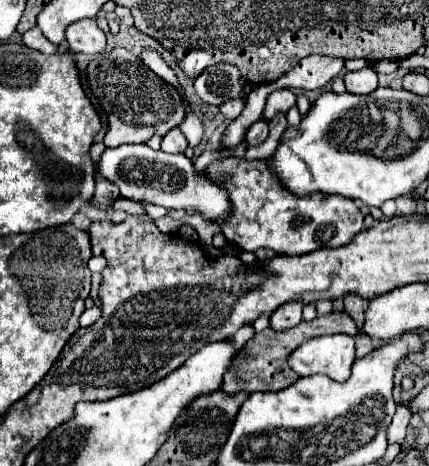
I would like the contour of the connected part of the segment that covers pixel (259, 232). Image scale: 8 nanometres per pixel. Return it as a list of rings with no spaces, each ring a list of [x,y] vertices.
[[[215,159],[205,173],[225,187],[233,203],[235,215],[229,215],[219,227],[225,239],[241,251],[267,247],[275,253],[305,255],[323,247],[343,247],[363,229],[363,213],[355,201],[341,199],[341,195],[305,195],[305,199],[297,199],[277,183],[277,175],[271,175],[265,159]]]

